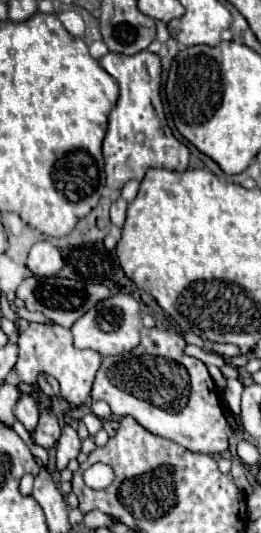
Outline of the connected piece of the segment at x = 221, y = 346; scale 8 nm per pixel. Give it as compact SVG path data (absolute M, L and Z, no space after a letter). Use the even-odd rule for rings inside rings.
M212 343L210 351L216 353L216 355L220 355L220 357L224 357L224 359L234 357L234 355L240 355L240 351L236 349L236 345L228 345L228 343Z

